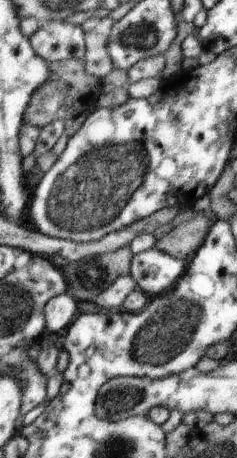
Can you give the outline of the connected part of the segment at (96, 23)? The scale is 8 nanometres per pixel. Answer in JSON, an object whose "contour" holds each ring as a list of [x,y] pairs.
{"contour":[[[90,17],[81,25],[82,34],[86,38],[86,56],[84,57],[84,73],[102,80],[113,67],[108,55],[108,41],[114,27],[114,20],[108,18]]]}

